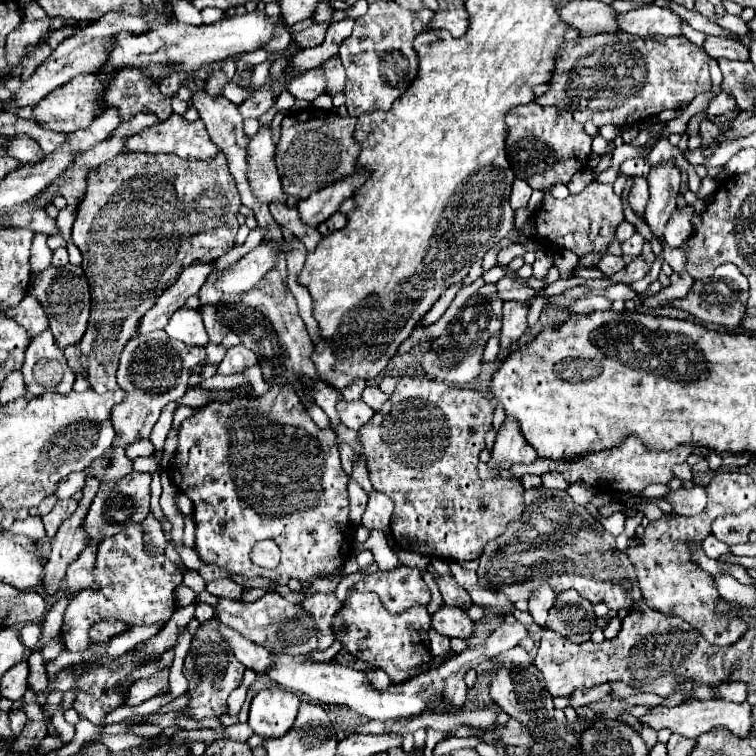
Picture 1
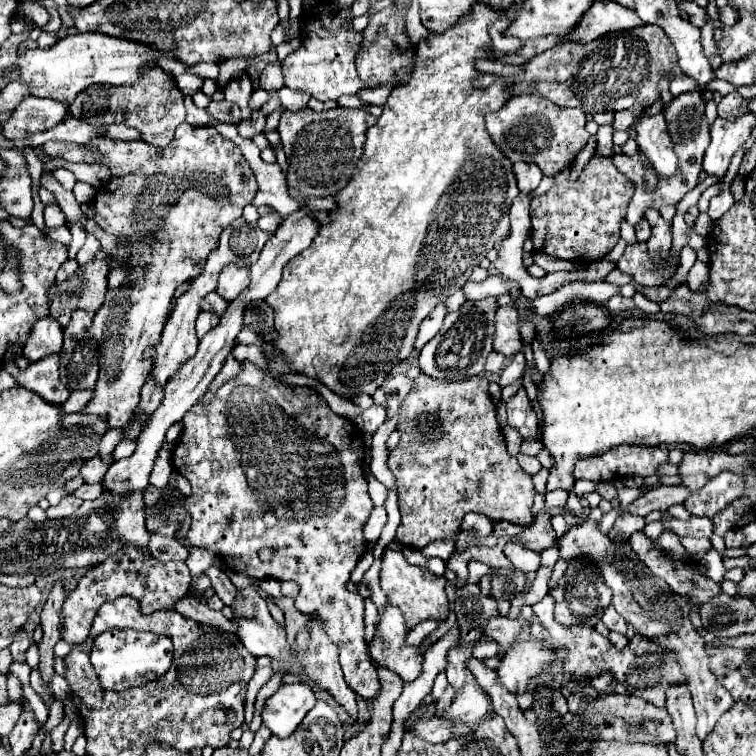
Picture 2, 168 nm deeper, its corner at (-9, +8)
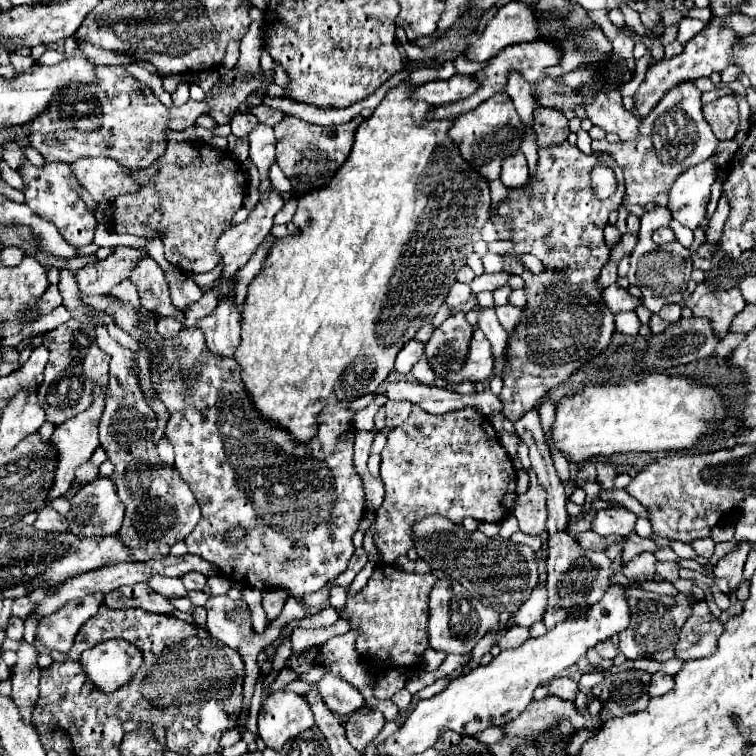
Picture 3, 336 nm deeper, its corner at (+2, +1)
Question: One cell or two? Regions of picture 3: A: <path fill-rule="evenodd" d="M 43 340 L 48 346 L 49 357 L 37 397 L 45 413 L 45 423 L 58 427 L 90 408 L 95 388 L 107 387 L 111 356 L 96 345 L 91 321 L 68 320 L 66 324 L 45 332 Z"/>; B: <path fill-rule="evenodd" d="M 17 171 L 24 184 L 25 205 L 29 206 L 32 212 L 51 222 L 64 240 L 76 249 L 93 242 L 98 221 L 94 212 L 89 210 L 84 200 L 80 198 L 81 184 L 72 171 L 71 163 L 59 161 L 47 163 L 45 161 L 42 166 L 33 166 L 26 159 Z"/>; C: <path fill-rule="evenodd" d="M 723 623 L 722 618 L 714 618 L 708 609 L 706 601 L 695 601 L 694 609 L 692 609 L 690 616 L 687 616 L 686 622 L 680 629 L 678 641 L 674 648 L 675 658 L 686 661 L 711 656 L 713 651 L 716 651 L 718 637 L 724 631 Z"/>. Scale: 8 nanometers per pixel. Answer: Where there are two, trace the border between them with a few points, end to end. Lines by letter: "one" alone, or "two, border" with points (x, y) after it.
A: one
B: one
C: one

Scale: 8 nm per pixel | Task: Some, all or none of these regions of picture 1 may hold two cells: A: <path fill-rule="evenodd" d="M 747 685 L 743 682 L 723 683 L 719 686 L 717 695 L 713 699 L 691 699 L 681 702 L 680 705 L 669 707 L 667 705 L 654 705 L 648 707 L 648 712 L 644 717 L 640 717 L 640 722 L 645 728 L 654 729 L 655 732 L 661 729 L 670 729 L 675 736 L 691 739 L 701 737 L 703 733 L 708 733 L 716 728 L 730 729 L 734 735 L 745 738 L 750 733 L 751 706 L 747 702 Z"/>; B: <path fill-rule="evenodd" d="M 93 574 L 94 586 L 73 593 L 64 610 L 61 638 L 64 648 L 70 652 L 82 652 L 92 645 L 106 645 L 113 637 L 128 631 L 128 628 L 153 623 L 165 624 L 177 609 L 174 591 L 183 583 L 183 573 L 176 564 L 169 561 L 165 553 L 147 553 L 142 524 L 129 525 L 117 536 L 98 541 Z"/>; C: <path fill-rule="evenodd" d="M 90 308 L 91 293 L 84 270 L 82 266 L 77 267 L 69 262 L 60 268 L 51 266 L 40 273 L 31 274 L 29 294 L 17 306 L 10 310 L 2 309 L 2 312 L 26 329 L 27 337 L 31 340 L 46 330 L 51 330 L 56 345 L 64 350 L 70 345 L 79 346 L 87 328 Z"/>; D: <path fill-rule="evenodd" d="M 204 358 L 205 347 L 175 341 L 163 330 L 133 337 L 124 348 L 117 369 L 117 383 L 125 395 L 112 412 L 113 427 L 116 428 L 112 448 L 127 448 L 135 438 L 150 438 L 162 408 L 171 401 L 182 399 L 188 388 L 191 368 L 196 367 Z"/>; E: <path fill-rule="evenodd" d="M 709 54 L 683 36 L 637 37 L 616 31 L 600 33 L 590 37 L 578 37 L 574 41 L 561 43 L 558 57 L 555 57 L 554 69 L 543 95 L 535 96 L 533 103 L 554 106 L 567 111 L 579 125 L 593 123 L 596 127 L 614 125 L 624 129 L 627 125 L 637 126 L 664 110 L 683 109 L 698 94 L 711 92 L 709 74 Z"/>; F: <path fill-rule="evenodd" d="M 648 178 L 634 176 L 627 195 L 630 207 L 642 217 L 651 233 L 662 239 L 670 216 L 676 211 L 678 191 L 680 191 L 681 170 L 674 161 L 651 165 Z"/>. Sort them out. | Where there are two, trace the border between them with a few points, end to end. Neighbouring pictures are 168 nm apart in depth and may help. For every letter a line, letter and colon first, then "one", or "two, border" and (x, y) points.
A: two, border (716, 697), (736, 703), (746, 702)
B: two, border (129, 627), (120, 619), (105, 617), (89, 629), (89, 645)
C: two, border (29, 295), (32, 295), (43, 309), (48, 320), (49, 329)
D: one
E: one
F: two, border (647, 179), (648, 200), (645, 204), (643, 216)

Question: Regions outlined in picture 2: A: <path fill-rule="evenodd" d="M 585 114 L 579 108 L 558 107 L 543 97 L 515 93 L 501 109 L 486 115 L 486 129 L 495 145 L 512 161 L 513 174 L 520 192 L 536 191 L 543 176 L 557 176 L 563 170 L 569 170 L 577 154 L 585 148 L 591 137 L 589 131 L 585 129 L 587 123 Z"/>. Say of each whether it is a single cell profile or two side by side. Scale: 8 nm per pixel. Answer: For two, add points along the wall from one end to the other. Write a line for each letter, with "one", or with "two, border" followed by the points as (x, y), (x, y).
A: two, border (513, 163), (515, 161), (533, 162), (544, 175)

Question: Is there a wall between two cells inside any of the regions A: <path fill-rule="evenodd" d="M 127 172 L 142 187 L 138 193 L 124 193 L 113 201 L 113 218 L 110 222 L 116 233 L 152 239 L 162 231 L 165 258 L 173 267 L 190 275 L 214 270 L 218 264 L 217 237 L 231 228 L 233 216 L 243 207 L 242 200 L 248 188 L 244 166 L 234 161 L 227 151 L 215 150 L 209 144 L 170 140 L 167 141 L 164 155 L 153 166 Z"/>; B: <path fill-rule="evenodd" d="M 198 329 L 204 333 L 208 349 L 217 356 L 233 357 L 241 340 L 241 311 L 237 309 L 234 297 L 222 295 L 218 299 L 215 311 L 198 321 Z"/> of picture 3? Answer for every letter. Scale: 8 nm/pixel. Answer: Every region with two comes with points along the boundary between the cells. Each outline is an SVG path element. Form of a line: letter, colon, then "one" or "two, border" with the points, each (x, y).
A: one
B: one

